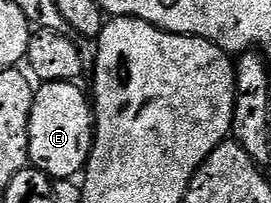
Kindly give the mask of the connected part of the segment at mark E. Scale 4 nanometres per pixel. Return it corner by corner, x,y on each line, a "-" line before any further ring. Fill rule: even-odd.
42,83
36,89
29,127
29,164
43,170
54,181
80,177
95,143
95,108
80,83

